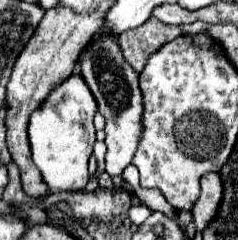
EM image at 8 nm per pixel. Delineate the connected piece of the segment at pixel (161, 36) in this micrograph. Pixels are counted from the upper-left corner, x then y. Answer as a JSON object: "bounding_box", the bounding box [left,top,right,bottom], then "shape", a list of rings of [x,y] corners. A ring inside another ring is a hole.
{"bounding_box":[122,17,212,73],"shape":[[[152,17],[132,29],[132,49],[122,49],[122,55],[126,57],[126,61],[132,65],[132,69],[136,73],[140,73],[148,61],[148,57],[158,51],[162,45],[166,45],[168,41],[180,37],[180,35],[198,35],[198,33],[212,33],[212,25],[204,23],[204,21],[194,21],[190,25],[166,25],[160,21],[154,21]]]}

